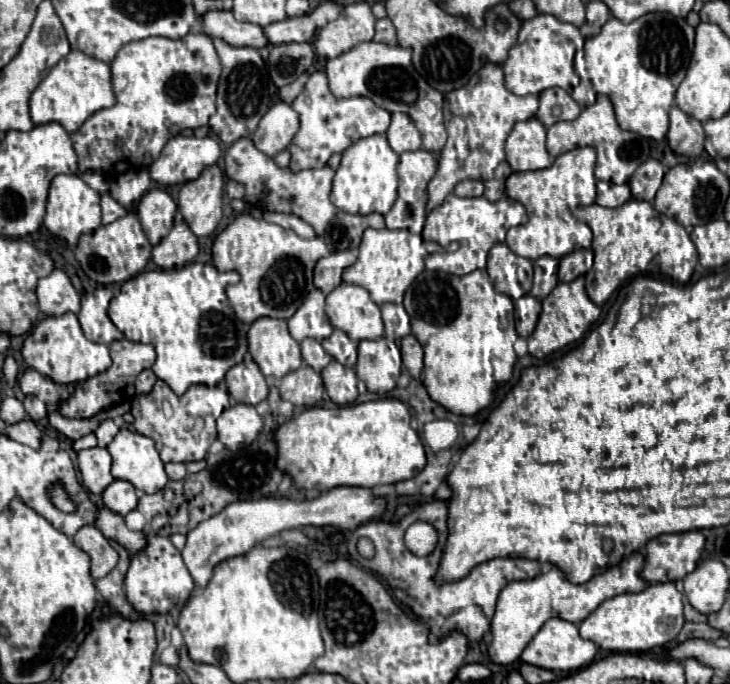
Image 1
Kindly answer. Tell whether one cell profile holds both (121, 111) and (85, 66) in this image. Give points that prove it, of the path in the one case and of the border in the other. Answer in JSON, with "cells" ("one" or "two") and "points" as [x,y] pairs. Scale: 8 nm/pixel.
{"cells":"two","points":[[70,134],[78,131],[87,122],[87,119],[90,119],[97,111],[112,107],[117,102],[115,91],[113,91],[110,64]]}

